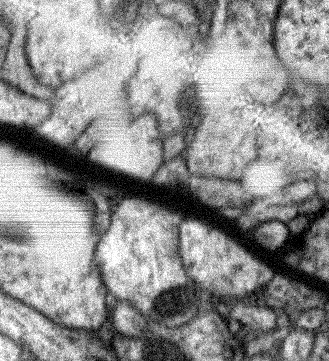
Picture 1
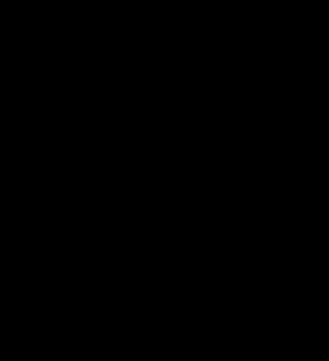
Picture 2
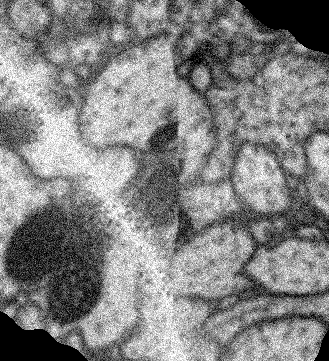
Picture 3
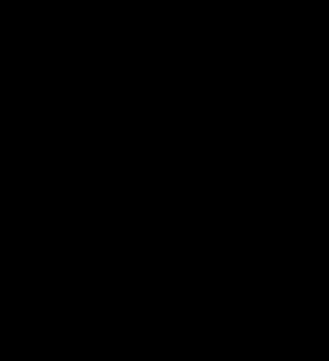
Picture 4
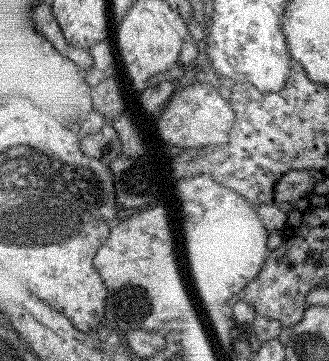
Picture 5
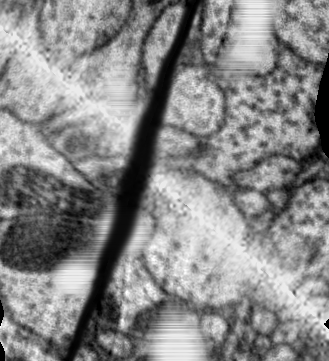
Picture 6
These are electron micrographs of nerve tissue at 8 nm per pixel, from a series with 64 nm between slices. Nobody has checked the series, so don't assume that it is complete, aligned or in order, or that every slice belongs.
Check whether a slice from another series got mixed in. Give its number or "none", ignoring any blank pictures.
none

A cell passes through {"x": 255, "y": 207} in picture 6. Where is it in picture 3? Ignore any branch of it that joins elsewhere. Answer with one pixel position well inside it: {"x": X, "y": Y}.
{"x": 201, "y": 75}

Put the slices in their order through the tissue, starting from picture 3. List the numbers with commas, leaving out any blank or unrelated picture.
3, 5, 6, 1

